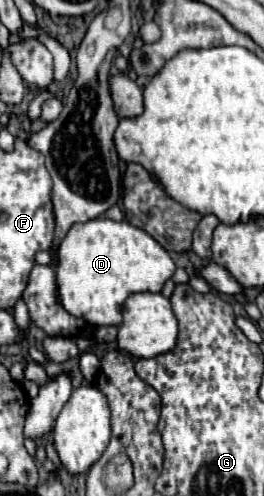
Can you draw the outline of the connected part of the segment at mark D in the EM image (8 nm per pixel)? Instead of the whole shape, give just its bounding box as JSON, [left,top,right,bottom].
[57,217,175,327]

